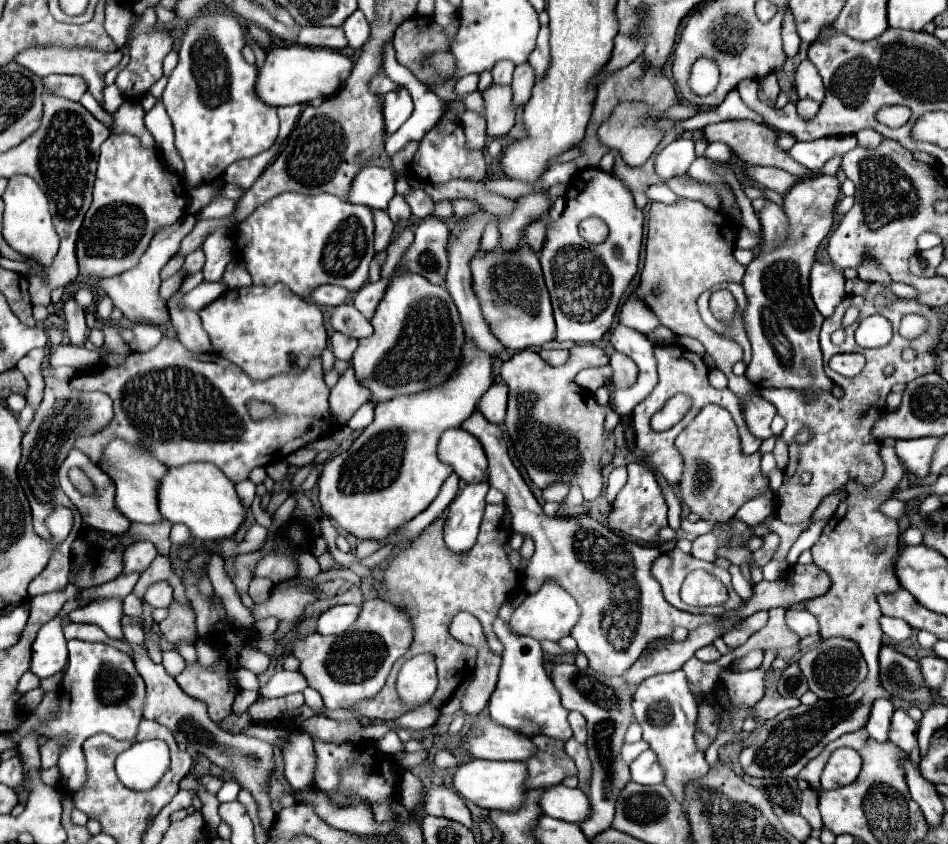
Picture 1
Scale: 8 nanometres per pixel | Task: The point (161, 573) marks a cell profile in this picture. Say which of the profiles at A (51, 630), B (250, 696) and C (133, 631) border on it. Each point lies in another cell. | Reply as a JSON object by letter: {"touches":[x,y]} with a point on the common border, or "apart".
{"A":"apart","B":"apart","C":"apart"}

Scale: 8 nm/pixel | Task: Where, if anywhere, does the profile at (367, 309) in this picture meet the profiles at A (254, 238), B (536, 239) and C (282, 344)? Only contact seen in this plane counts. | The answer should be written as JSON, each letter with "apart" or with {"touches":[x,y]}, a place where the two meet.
{"A":{"touches":[360,288]},"B":"apart","C":"apart"}

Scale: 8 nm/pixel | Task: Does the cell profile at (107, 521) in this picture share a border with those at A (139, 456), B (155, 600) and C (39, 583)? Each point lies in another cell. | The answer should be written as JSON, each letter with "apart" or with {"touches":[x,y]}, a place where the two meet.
{"A":{"touches":[114,492]},"B":"apart","C":{"touches":[80,515]}}

